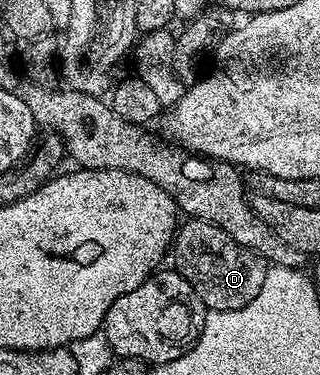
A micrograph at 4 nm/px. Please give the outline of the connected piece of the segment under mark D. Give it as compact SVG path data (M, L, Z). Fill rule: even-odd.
M187 218L178 225L173 241L174 267L193 286L197 298L201 298L204 309L212 312L241 310L261 294L261 285L265 283L268 263L256 252L250 252L245 246L233 242L225 230L213 222Z

